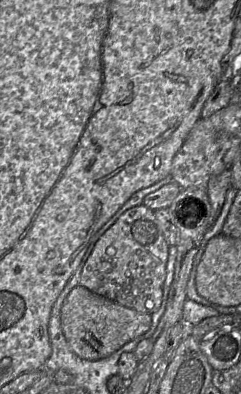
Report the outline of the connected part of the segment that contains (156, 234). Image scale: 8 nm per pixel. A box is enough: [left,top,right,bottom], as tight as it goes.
[79,205,169,314]

